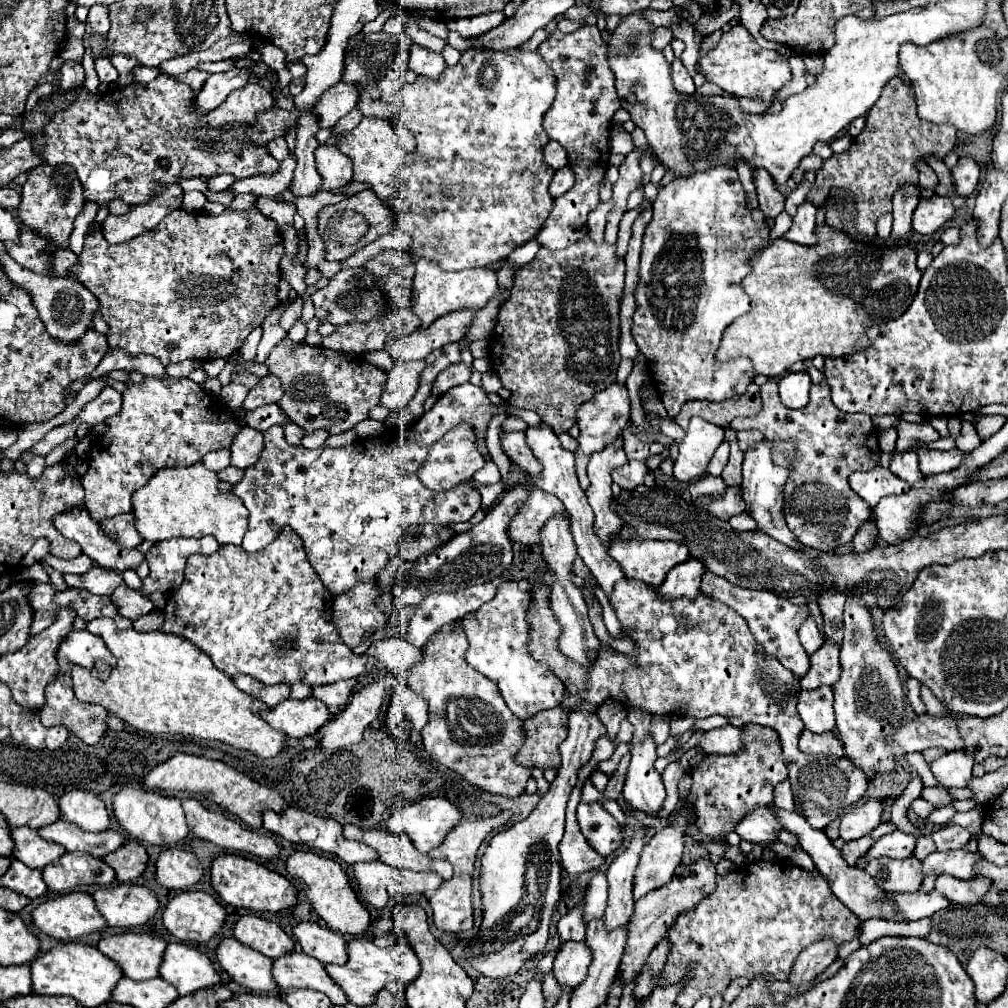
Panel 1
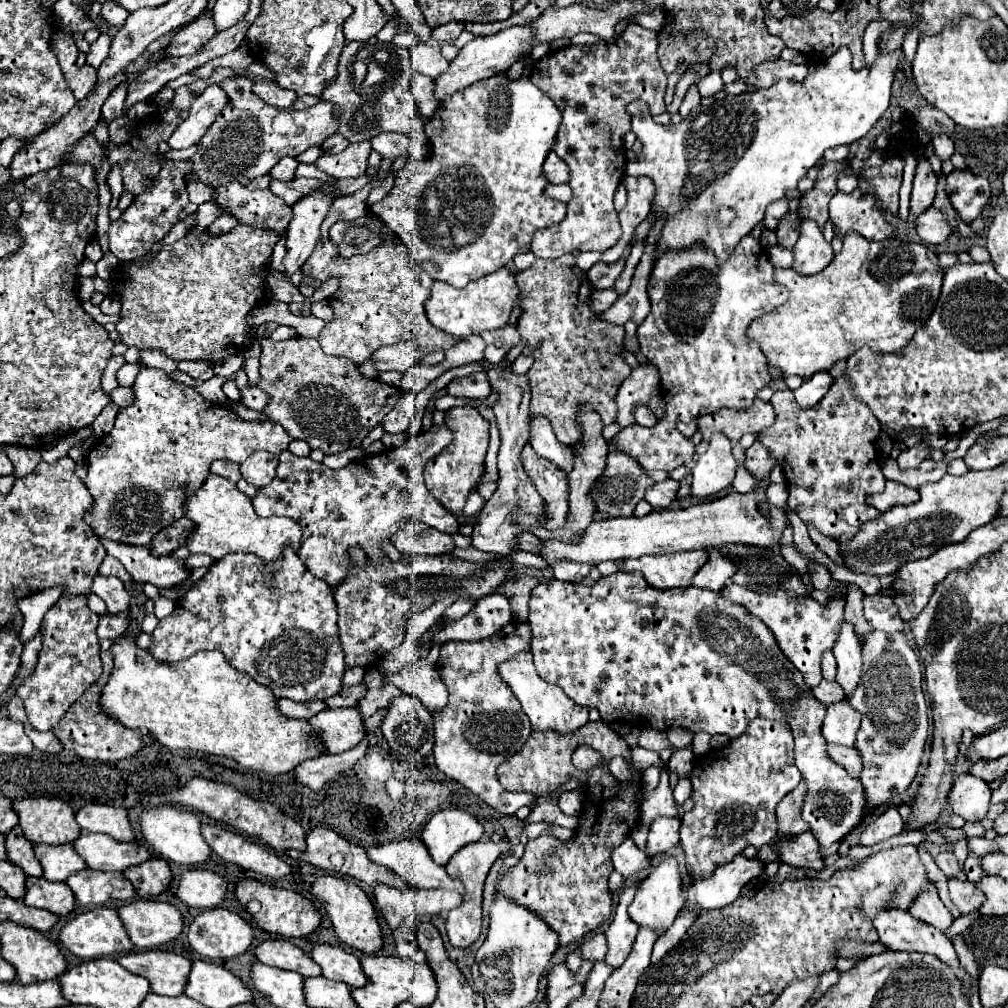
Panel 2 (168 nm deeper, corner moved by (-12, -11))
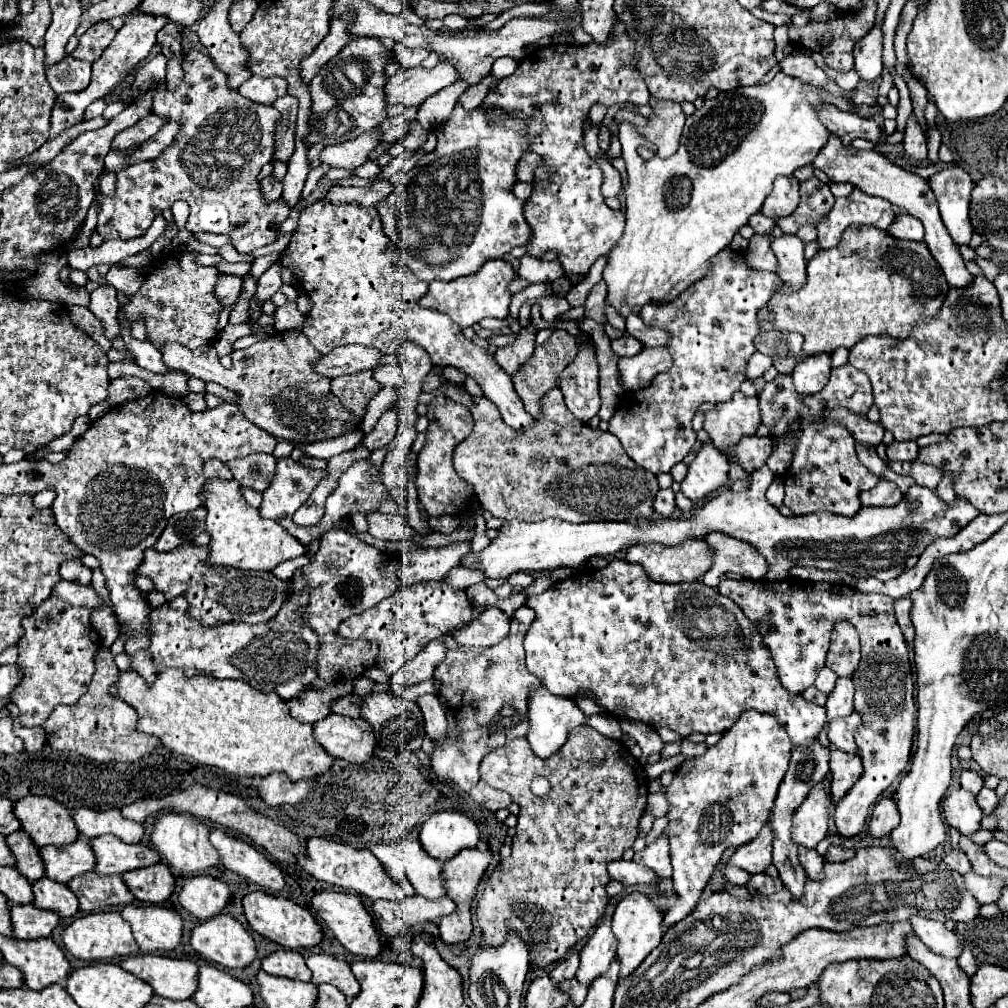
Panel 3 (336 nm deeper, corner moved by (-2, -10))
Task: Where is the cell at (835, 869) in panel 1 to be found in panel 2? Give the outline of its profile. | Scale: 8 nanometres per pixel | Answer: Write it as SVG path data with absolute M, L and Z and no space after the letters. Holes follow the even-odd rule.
M889 909L889 911L881 911L875 919L873 919L873 925L879 933L879 941L883 941L889 949L893 951L917 951L917 953L931 953L935 955L937 959L941 959L943 963L949 963L951 971L957 975L957 979L961 981L963 985L963 995L965 999L969 1001L971 999L971 991L973 991L973 979L971 975L961 967L959 959L957 959L957 953L953 949L953 943L935 927L919 921L919 919L913 919L907 911L901 911L901 909Z

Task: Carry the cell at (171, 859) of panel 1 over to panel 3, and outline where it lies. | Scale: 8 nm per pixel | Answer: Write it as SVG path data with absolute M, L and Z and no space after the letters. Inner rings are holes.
M213 876L185 878L179 890L179 902L199 920L207 920L223 910L229 900L229 888L225 882Z

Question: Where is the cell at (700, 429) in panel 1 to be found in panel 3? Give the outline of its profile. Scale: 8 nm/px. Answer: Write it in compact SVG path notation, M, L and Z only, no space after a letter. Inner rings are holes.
M707 440L691 462L687 476L681 482L681 492L689 500L699 500L709 492L721 488L727 482L727 472L729 460L715 448L713 440Z

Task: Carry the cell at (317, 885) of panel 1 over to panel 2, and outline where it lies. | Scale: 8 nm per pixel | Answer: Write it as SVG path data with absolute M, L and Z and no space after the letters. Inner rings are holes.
M325 875L325 877L319 877L313 887L311 887L311 893L323 903L325 911L329 913L329 919L335 927L335 933L339 935L339 939L343 943L347 943L349 947L361 951L361 953L377 953L381 947L383 947L383 937L381 937L381 927L377 923L377 915L375 915L375 909L371 905L371 901L367 899L365 891L355 885L353 881L349 879L341 879L341 877L333 877L333 875Z

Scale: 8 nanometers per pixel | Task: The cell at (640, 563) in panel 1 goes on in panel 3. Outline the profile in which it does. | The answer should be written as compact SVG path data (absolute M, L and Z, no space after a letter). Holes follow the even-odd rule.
M693 540L685 542L683 546L631 546L625 554L625 560L631 564L641 564L647 572L647 576L655 582L693 582L699 580L705 568L711 566L711 550L707 542Z

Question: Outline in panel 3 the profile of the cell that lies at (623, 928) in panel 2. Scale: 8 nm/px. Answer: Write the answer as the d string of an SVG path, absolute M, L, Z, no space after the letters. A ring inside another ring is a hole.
M607 916L581 950L577 980L589 986L599 974L603 974L609 968L609 962L613 960L615 952L617 952L617 938L611 932L611 916Z

